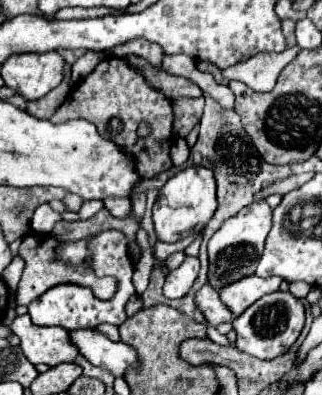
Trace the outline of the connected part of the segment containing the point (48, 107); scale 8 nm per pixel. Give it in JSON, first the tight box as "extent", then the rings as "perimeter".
{"extent":[26,65,70,119],"perimeter":[[[66,65],[64,81],[56,89],[52,89],[46,97],[42,97],[38,101],[28,101],[26,111],[38,119],[50,119],[54,115],[54,111],[58,109],[58,105],[64,103],[68,97],[68,81],[70,81],[70,65]]]}

